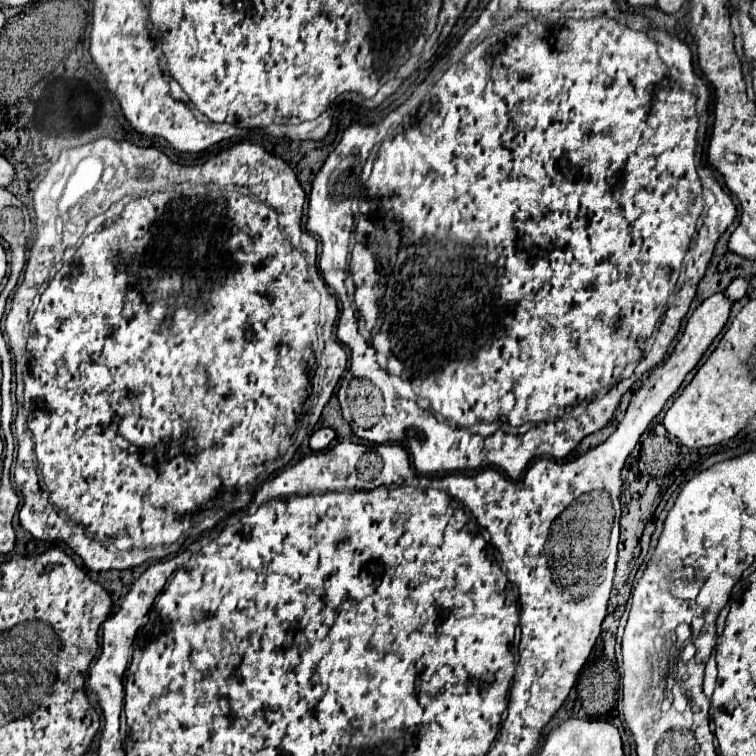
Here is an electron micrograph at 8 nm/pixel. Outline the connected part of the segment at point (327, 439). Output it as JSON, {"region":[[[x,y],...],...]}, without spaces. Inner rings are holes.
{"region":[[[321,427],[311,435],[309,445],[311,445],[313,451],[323,451],[323,449],[327,449],[331,445],[333,439],[335,439],[335,431],[329,429],[329,427]]]}

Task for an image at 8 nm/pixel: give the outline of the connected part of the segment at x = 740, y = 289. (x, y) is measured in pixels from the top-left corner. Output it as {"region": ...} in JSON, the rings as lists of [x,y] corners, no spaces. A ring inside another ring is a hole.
{"region":[[[739,277],[739,279],[735,279],[735,281],[727,287],[725,295],[727,295],[727,299],[733,303],[733,301],[739,301],[739,299],[745,295],[745,291],[747,291],[747,281]]]}

